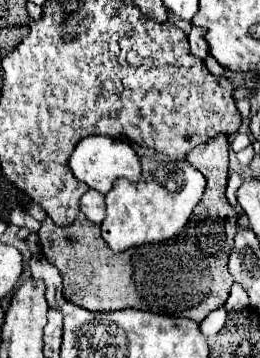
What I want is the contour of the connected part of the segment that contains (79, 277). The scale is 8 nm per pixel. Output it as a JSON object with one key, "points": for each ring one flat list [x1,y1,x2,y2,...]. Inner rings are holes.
{"points":[[220,134,220,138,208,140,204,146,196,146,186,158,196,170,200,170,208,182,206,192,196,206,188,226,180,232,178,238,164,244,148,244,142,248,132,248,120,254,112,254,108,244,100,236,100,226,90,222,82,212,76,216,72,226,56,226,50,218,44,218,42,228,38,232,44,258,54,264,64,280,64,298,80,304,86,310,94,312,116,312,124,308,138,308,148,312,160,312,168,316,184,316,194,322,202,322,210,312,224,306,230,286,234,284,232,274,228,272,228,256,232,250,234,234,236,234,236,210,226,200,226,182,228,182,228,136]]}

